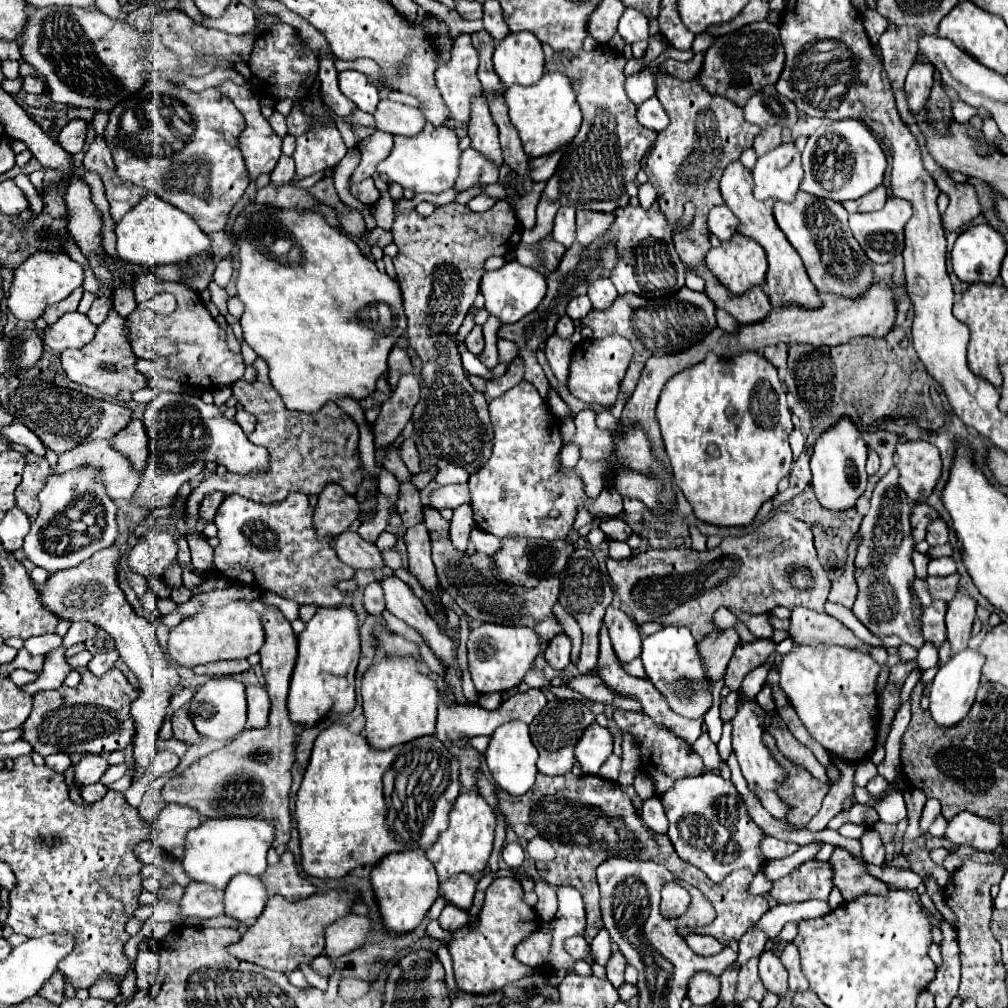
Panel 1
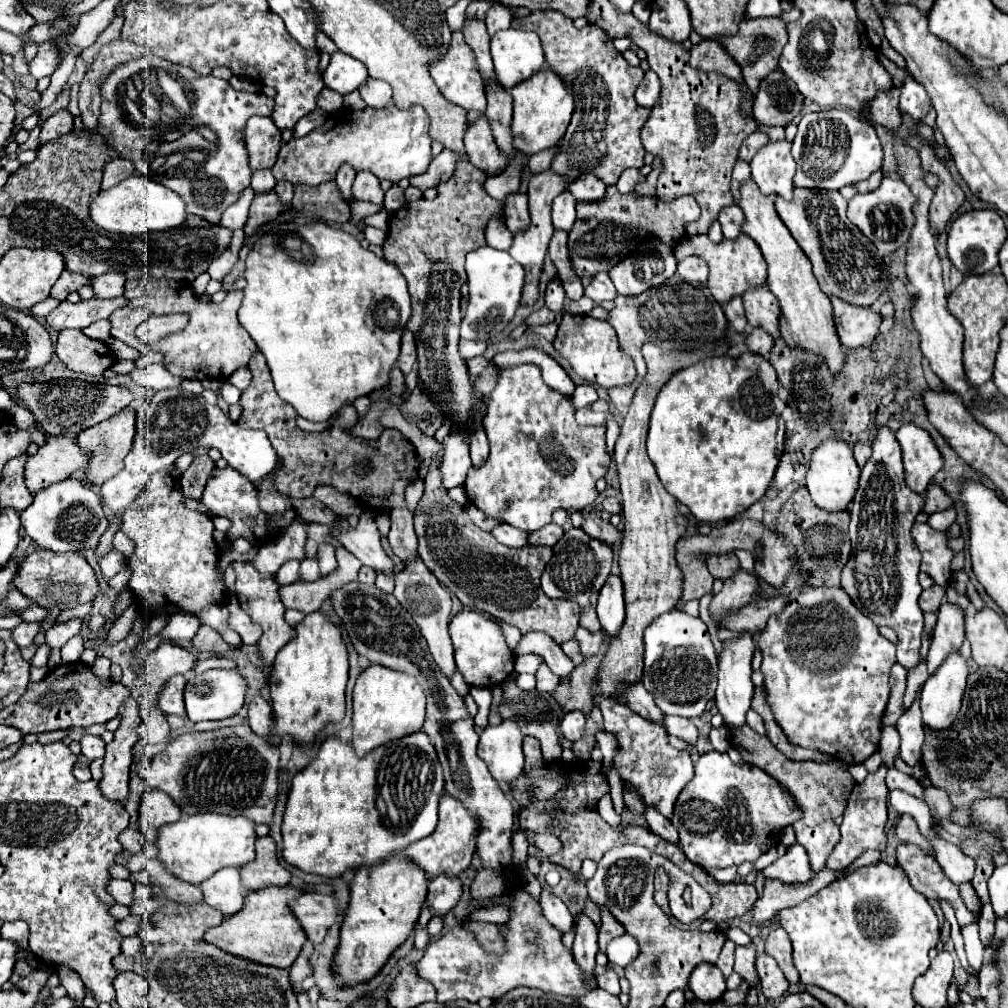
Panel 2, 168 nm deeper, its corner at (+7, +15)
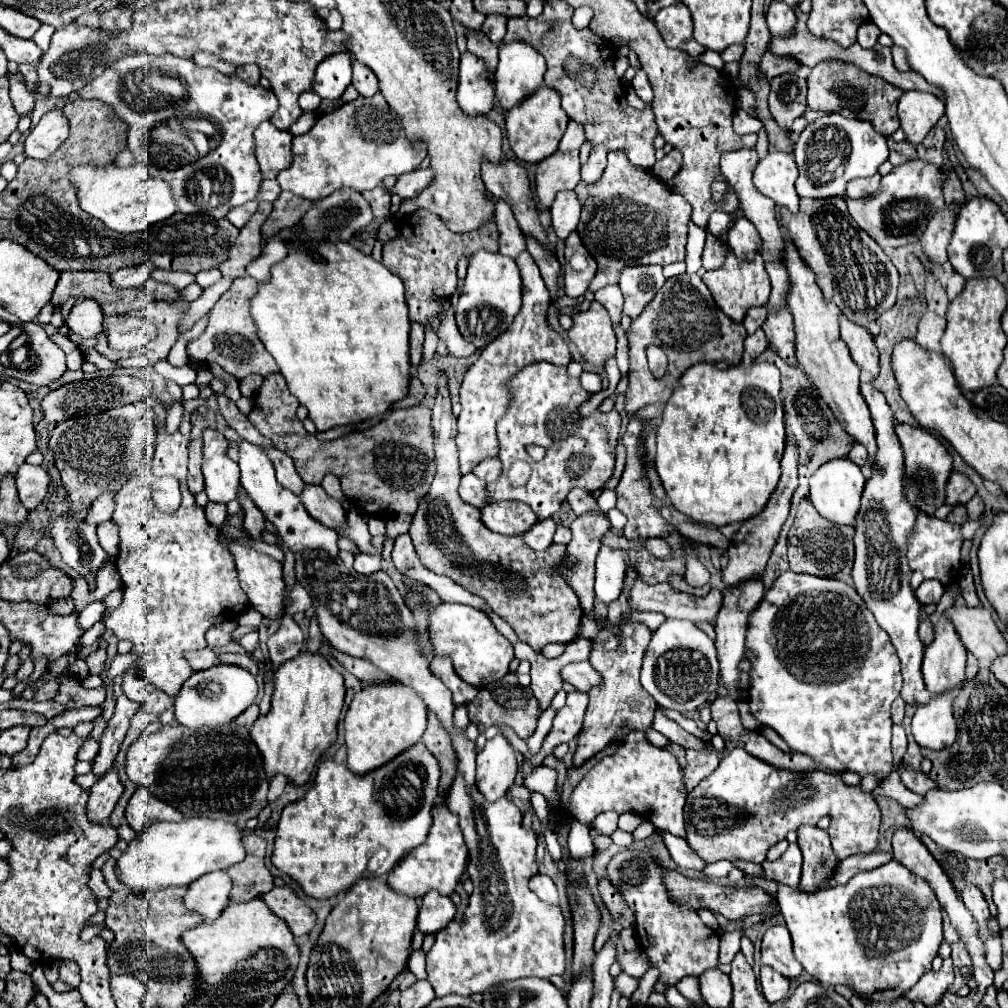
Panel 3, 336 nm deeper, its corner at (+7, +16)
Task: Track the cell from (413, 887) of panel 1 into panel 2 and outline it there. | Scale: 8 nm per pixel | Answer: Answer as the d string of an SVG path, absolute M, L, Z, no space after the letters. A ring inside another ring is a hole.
M401 853L381 865L361 867L351 881L349 907L341 923L341 937L333 957L333 977L337 985L357 985L373 979L391 953L401 947L415 929L427 895L427 877Z

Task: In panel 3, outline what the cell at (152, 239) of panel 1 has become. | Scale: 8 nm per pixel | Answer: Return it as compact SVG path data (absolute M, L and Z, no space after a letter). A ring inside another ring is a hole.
M115 164L105 168L75 166L71 170L71 182L77 186L81 210L101 220L109 230L121 234L141 232L177 212L171 186L159 178L151 178L143 164L133 164L129 168L119 168Z

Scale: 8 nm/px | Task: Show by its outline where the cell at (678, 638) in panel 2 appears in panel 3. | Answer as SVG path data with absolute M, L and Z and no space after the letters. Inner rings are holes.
M667 618L651 638L643 658L641 686L655 698L657 706L681 714L697 712L719 686L719 662L715 642L691 620Z

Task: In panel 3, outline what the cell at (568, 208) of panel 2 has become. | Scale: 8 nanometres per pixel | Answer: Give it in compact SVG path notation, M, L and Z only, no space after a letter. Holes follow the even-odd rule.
M559 192L553 206L551 206L551 216L553 216L553 228L555 234L565 240L569 236L569 232L573 232L577 228L579 222L579 210L581 204L575 196L575 192Z

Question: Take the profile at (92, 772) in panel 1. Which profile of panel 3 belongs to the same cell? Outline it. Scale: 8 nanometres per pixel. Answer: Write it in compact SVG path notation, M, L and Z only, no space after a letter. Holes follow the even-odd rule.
M87 738L87 740L83 742L83 746L81 746L77 758L79 758L79 760L87 760L87 762L91 762L91 760L97 756L97 752L99 752L99 742L93 740L93 738Z

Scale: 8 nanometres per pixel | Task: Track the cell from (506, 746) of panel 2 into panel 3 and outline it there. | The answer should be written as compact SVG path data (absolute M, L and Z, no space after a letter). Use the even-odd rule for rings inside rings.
M505 736L487 740L483 750L477 754L477 788L493 802L513 786L517 776L517 752Z

